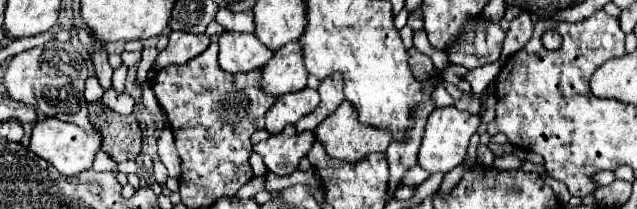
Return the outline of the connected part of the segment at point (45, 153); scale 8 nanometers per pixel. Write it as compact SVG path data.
M43 118L37 120L31 134L29 150L37 154L39 158L45 158L49 164L53 164L63 176L77 176L79 172L91 168L93 156L101 146L101 134L99 132L87 132L71 122L61 122L59 118Z

